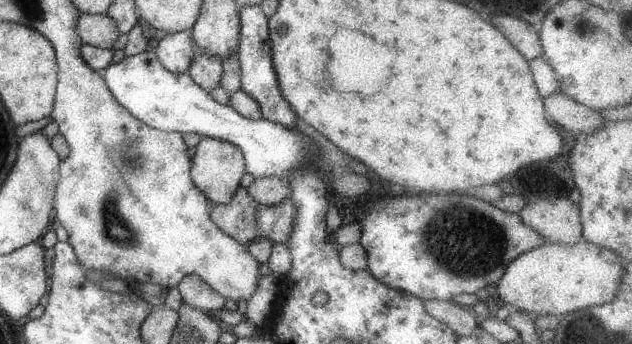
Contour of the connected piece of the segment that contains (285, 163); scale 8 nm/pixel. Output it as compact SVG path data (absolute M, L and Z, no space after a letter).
M145 49L144 52L123 57L119 62L111 62L99 75L116 102L150 128L196 133L228 142L243 154L244 172L254 177L284 178L292 174L292 170L300 170L300 166L316 166L318 174L324 177L327 191L331 191L330 178L312 138L304 136L295 128L284 128L264 118L244 118L234 112L228 103L219 105L205 90L194 84L186 73L174 74L166 70L153 50Z

